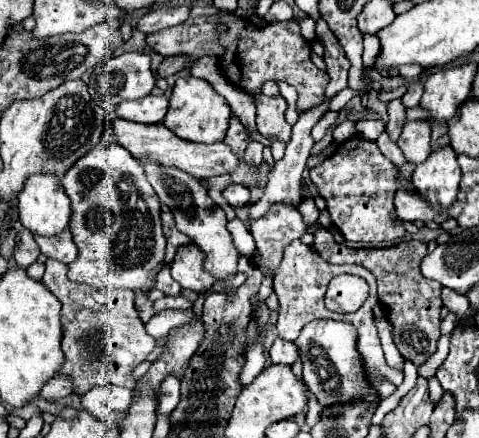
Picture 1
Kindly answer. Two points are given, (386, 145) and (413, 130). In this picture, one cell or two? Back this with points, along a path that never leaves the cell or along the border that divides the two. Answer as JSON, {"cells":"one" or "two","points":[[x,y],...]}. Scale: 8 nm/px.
{"cells":"two","points":[[396,142],[398,144],[398,147],[400,147],[400,149],[402,150],[404,157],[409,162]]}

